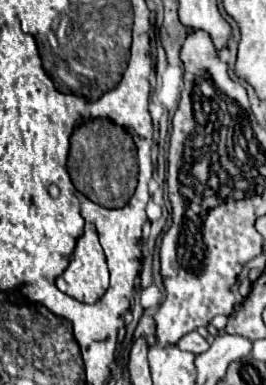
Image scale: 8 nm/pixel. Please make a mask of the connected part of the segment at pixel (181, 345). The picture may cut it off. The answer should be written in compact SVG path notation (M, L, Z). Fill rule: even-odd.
M189 332L185 334L179 342L177 342L177 348L179 350L187 350L187 352L193 352L193 354L201 354L209 348L207 340L199 334L199 332Z

